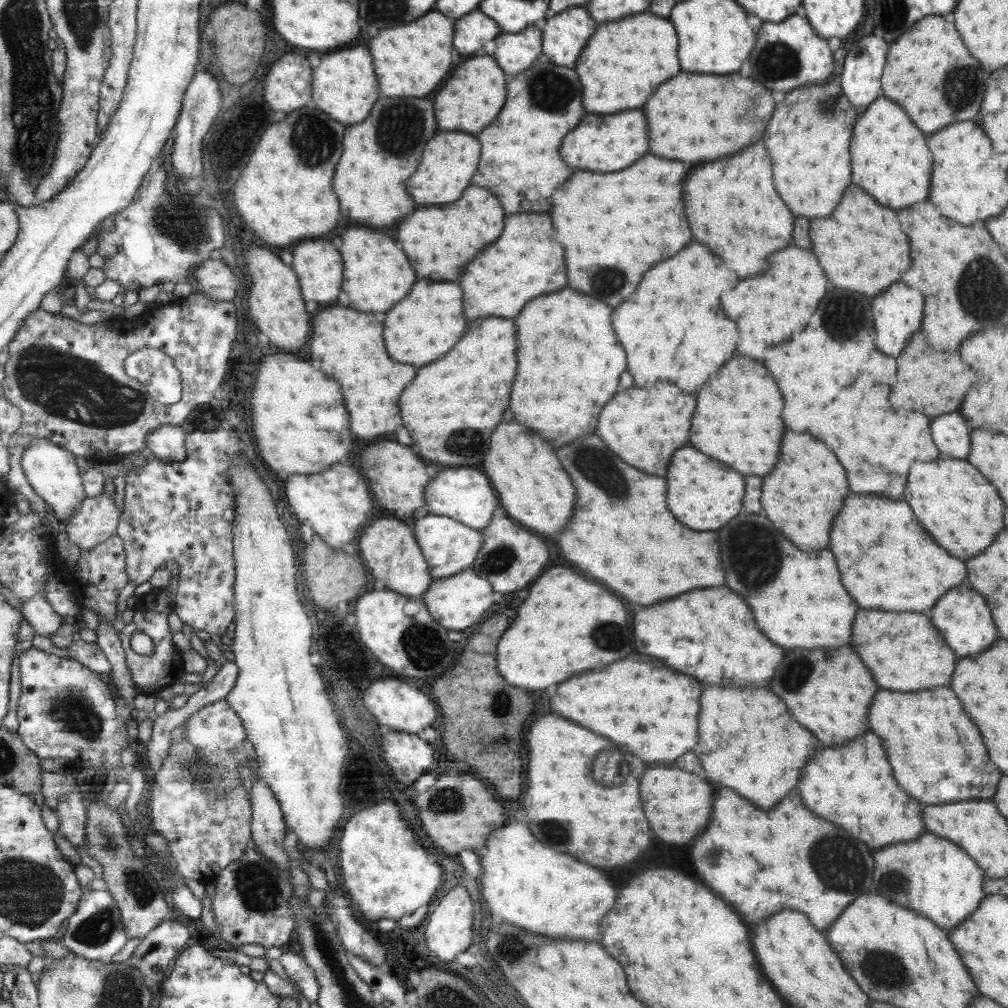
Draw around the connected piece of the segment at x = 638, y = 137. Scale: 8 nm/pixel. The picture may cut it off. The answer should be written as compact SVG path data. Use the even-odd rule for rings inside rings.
M640 110L618 112L608 116L590 114L590 124L580 124L576 132L568 132L568 140L564 140L564 160L572 164L572 168L588 168L592 172L616 172L648 152L648 130L646 118Z

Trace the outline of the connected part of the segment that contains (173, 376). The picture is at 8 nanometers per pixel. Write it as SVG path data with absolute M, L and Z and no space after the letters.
M142 348L126 358L126 374L146 386L152 398L162 406L175 405L180 399L183 386L180 371L164 351Z

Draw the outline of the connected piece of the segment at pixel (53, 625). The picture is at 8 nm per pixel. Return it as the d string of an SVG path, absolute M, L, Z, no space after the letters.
M40 593L23 603L23 613L27 621L34 626L36 634L51 638L62 627L67 618L56 612L47 595Z

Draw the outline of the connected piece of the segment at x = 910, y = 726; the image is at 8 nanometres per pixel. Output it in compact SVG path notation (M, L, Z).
M946 686L930 688L924 692L880 690L876 704L872 704L872 732L884 736L884 744L888 744L888 756L892 756L892 768L896 768L896 780L900 780L900 784L904 784L904 790L912 792L920 804L991 800L998 790L998 780L1002 774L996 764L990 762L978 728L962 710L956 694Z

